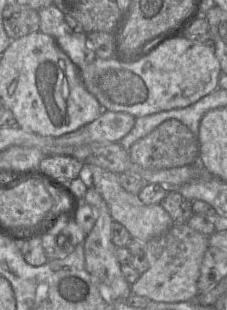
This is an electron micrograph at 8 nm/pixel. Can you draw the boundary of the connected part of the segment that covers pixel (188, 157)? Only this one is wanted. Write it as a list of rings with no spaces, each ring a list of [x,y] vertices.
[[[169,119],[136,141],[129,154],[134,163],[145,169],[170,169],[199,161],[199,142],[187,126]]]

